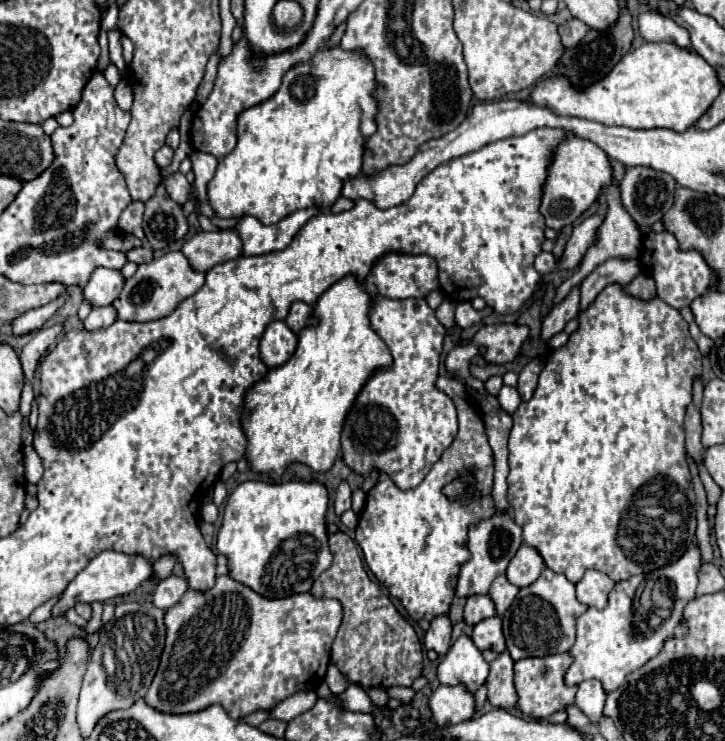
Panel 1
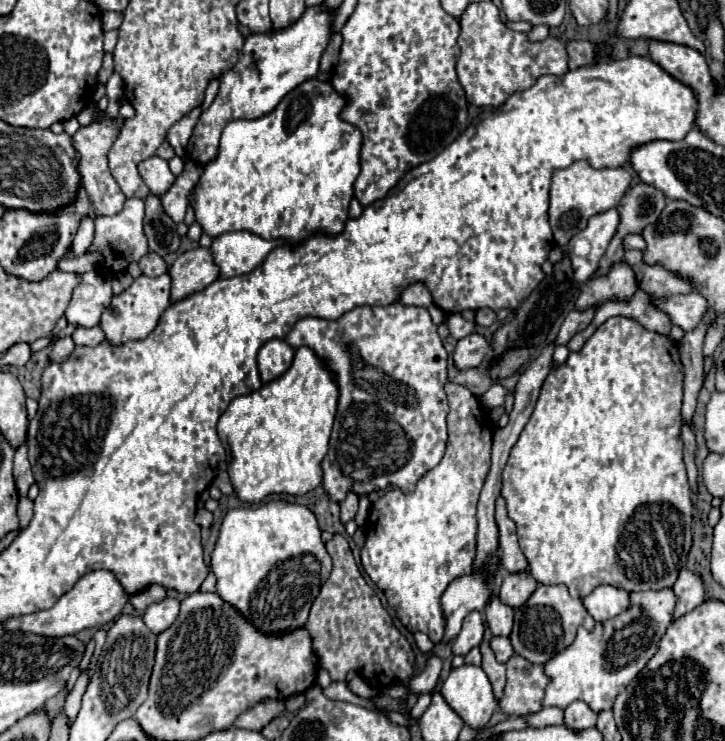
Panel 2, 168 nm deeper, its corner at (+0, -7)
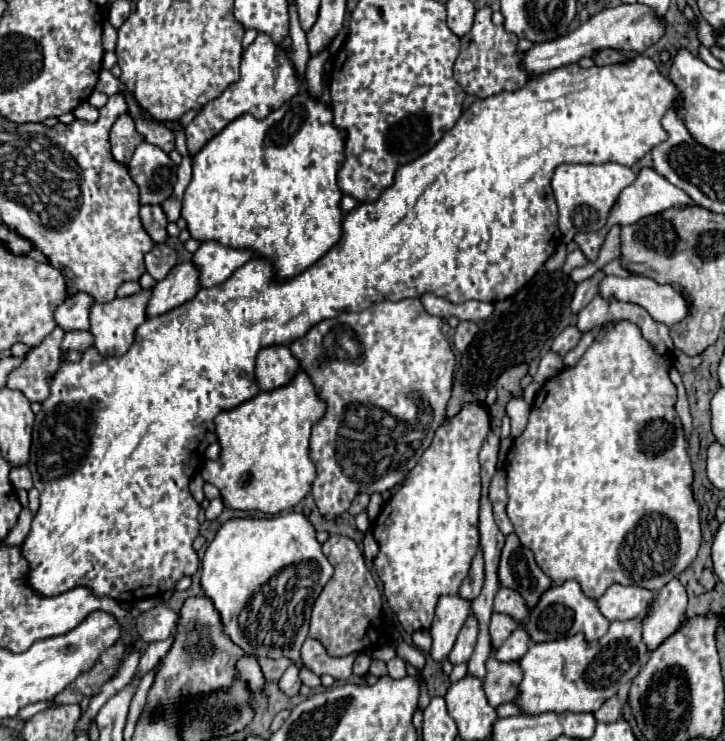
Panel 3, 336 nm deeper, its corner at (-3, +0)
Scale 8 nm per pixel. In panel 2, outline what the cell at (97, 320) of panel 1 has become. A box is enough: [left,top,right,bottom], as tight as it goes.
[72,326,104,346]

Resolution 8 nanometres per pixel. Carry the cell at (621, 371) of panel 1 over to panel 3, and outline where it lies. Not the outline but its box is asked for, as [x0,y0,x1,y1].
[505,321,701,599]

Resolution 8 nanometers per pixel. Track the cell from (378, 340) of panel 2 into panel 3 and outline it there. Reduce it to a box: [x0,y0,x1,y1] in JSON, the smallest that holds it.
[289,299,455,519]

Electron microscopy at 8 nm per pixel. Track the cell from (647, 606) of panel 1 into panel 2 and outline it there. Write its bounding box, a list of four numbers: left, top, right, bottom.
[542,588,676,712]

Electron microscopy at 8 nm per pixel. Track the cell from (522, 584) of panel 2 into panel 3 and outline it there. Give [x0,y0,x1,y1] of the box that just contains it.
[493,587,527,623]

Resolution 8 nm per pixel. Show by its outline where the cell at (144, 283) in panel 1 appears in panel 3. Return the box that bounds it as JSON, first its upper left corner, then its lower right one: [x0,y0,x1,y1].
[91,289,153,357]

